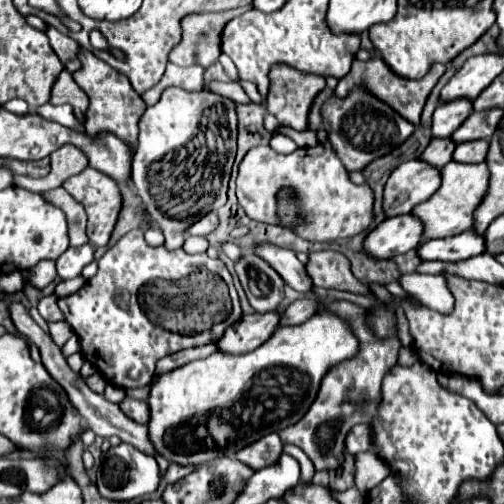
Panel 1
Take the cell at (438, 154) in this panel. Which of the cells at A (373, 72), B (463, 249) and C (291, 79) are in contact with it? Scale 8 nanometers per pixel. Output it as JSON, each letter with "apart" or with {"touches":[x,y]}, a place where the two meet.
{"A":"apart","B":"apart","C":"apart"}

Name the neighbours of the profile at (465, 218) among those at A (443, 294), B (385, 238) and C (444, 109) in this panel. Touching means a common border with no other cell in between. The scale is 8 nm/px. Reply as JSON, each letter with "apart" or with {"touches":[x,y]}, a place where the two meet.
{"A":"apart","B":{"touches":[422,223]},"C":"apart"}

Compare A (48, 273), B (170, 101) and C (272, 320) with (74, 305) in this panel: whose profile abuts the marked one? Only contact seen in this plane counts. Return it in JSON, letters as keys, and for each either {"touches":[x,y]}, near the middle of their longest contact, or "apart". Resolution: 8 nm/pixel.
{"A":"apart","B":{"touches":[170,248]},"C":{"touches":[228,326]}}

